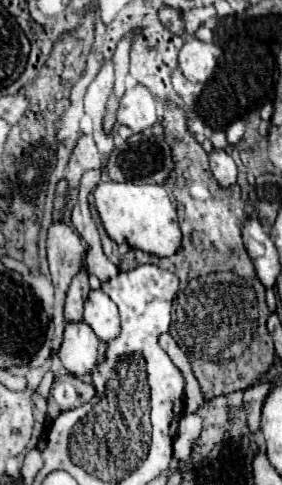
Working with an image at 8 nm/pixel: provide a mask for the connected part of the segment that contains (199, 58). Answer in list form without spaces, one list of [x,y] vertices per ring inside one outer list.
[[[190,38],[186,40],[178,54],[178,66],[190,82],[204,84],[212,76],[220,56],[222,56],[220,46],[202,42],[198,38]]]

